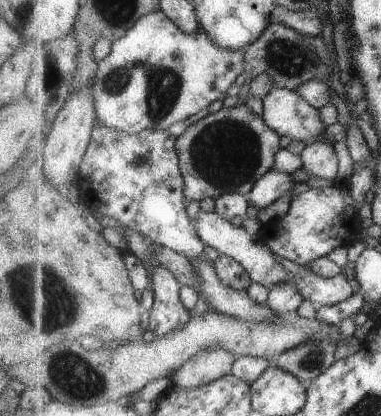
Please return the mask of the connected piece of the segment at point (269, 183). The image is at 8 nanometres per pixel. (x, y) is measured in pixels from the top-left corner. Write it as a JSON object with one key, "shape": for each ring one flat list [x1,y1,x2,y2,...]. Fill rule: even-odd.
{"shape":[[273,169,259,180,247,197,261,210,286,196,295,184,292,174]]}

